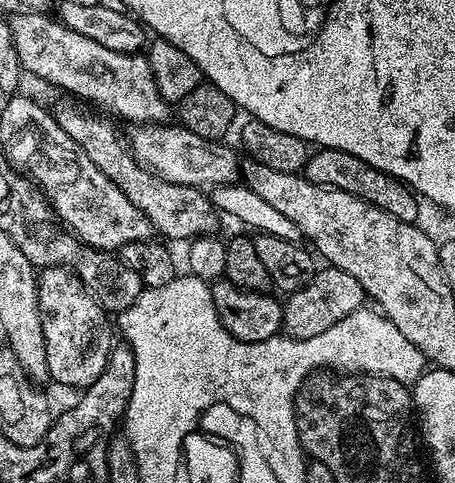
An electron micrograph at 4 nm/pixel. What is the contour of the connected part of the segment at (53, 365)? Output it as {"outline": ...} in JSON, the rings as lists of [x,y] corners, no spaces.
{"outline":[[[107,315],[100,320],[44,320],[42,334],[46,334],[46,362],[48,375],[68,388],[89,388],[108,365],[114,341],[108,333],[110,320]]]}

